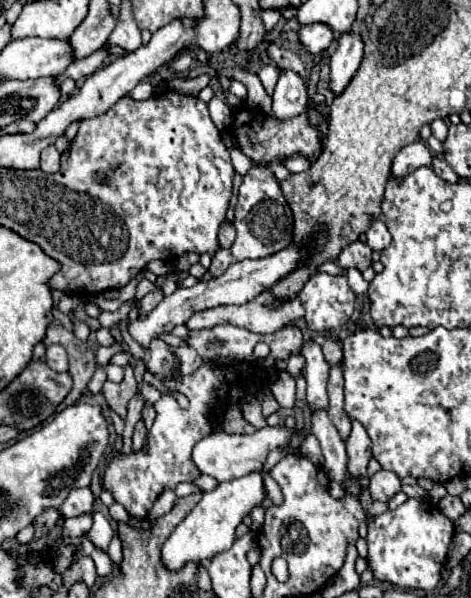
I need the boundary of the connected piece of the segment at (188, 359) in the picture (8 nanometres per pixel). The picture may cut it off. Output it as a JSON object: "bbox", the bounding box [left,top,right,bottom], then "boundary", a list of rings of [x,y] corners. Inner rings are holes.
{"bbox":[174,346,202,374],"boundary":[[[190,346],[174,348],[174,352],[180,358],[180,368],[184,368],[184,374],[192,374],[192,372],[196,372],[196,368],[200,368],[200,360],[202,358]]]}

